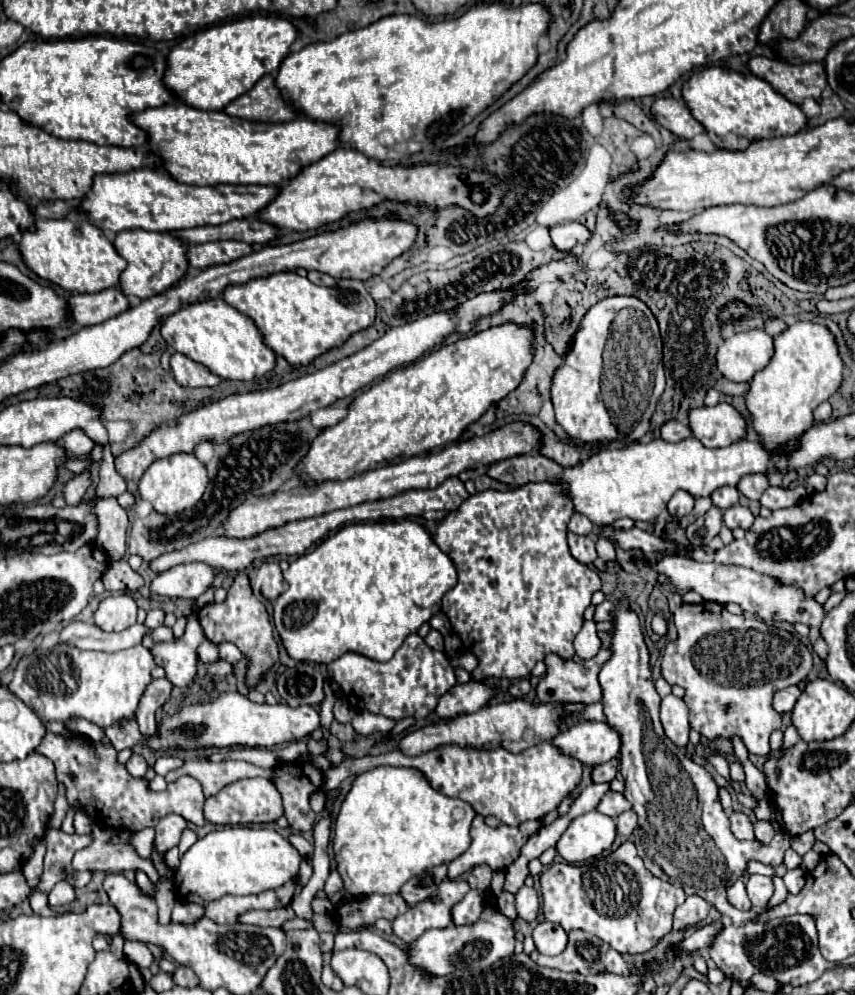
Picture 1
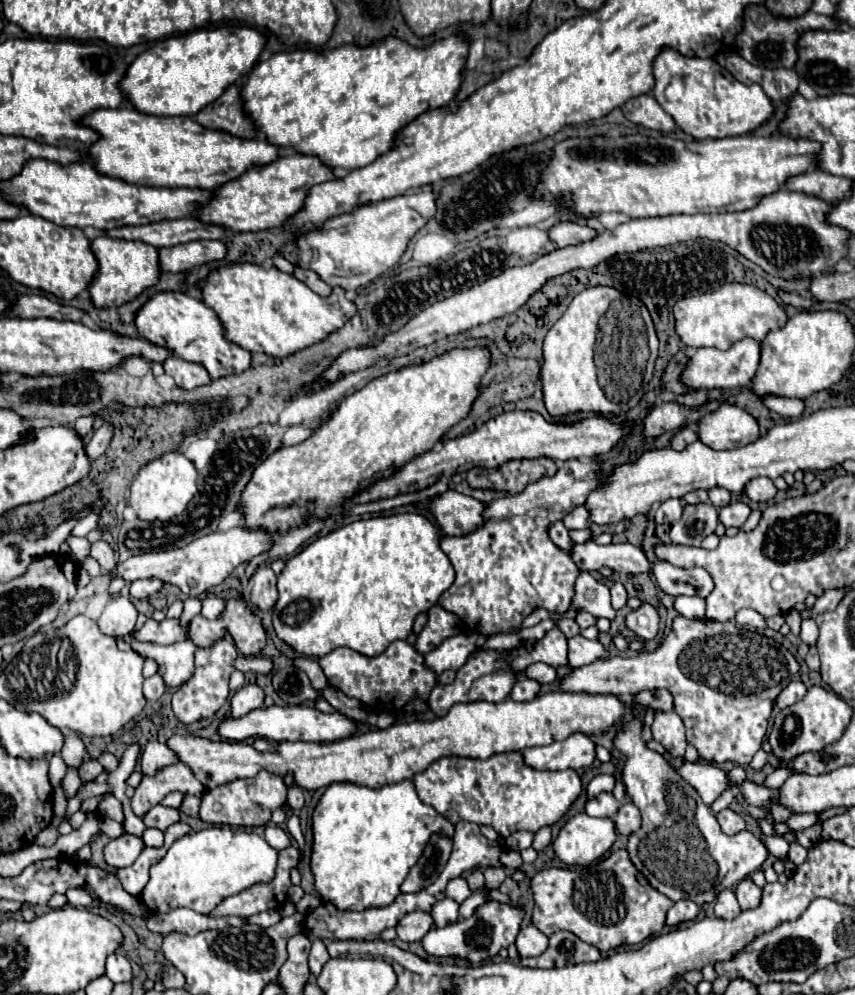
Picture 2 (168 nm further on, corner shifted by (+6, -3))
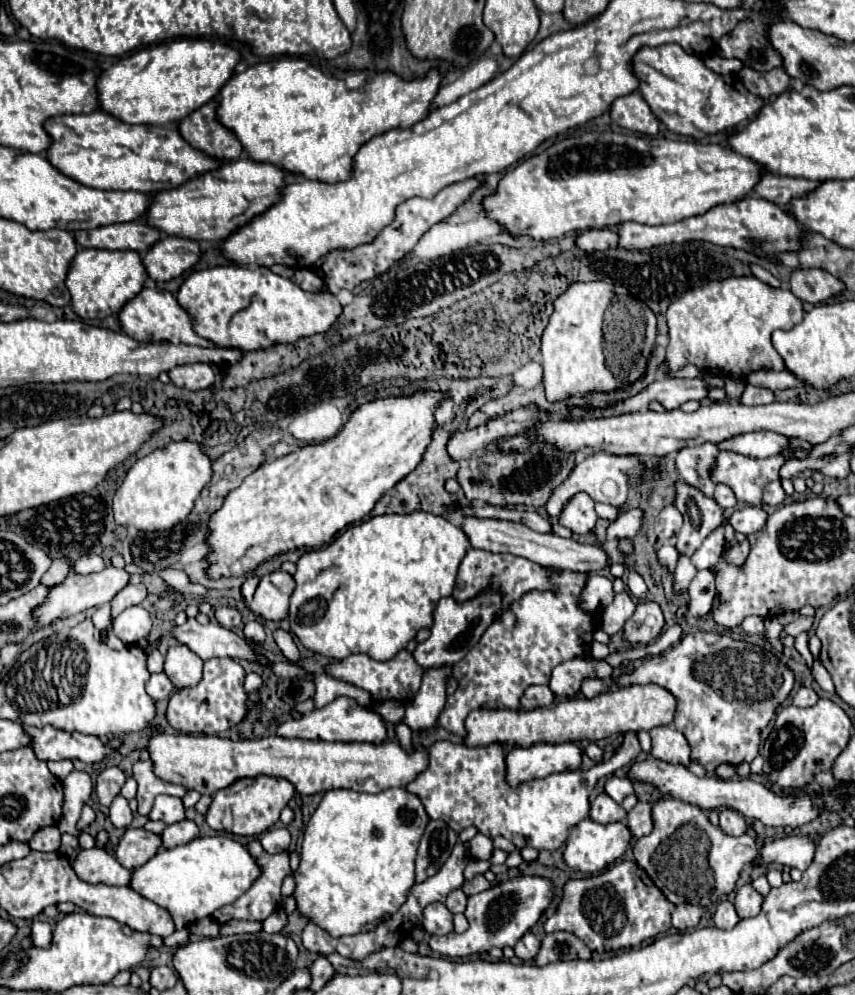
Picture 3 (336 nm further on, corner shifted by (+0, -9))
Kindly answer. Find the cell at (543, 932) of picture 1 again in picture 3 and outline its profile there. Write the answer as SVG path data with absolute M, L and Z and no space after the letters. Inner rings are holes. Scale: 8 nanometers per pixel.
M528 931L528 933L518 941L518 945L514 947L516 957L520 957L520 959L526 961L526 963L532 963L534 957L538 955L538 951L540 951L540 939L538 939L534 933L530 933L530 931Z

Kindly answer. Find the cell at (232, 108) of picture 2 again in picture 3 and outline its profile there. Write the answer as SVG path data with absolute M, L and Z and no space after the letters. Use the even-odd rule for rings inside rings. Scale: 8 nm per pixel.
M212 99L210 103L202 105L198 111L190 113L180 121L180 131L182 137L192 143L192 147L198 147L200 151L206 151L214 159L224 159L224 161L234 161L242 153L242 143L238 137L226 129L218 117L220 99Z

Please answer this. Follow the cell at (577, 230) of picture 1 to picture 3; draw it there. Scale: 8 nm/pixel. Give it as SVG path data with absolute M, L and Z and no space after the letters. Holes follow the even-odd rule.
M590 229L582 231L576 237L576 247L582 251L604 251L618 245L618 235L610 229Z

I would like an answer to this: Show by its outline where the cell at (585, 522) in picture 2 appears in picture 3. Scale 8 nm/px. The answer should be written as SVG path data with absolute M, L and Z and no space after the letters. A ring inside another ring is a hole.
M586 493L574 495L574 499L570 499L570 503L564 507L560 515L560 525L572 529L572 533L578 533L578 535L590 533L596 521L598 521L598 515L594 511L594 501Z

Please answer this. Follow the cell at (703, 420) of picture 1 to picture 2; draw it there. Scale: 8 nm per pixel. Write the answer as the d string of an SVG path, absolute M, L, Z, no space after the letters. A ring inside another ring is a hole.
M722 405L718 411L708 413L698 429L700 441L710 449L736 449L760 437L758 421L736 405Z

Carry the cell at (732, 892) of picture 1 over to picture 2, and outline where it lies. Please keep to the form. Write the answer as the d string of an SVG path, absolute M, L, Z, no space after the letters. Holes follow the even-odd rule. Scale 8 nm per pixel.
M724 889L718 897L716 897L716 905L714 905L714 915L722 917L722 919L734 919L740 915L740 905L736 901L736 895L732 889Z

